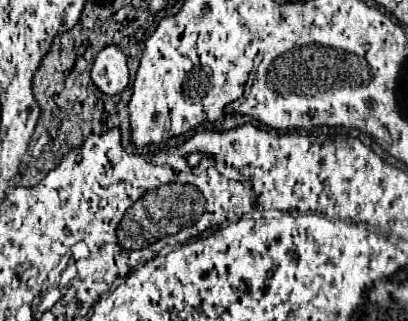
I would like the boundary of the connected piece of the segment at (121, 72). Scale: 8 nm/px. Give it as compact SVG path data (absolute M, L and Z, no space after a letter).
M107 45L99 51L91 67L91 79L105 95L119 95L129 83L127 57L117 45Z

